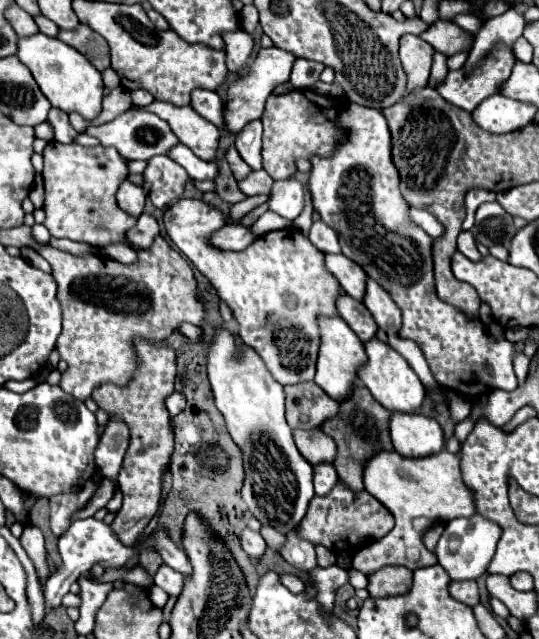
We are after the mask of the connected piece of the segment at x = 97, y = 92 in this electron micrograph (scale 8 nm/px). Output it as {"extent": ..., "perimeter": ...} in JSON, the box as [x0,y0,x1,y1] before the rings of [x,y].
{"extent":[18,33,104,121],"perimeter":[[[36,33],[32,37],[18,39],[18,59],[32,71],[38,87],[52,103],[52,107],[58,107],[66,113],[80,113],[86,121],[92,121],[100,115],[102,97],[104,97],[102,75],[76,49],[62,43],[60,39],[52,39],[52,37],[44,37],[44,33]]]}

